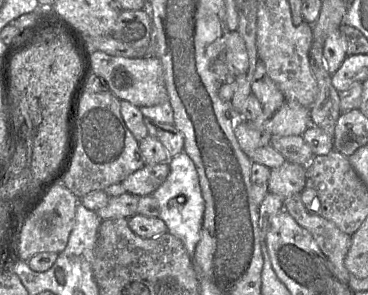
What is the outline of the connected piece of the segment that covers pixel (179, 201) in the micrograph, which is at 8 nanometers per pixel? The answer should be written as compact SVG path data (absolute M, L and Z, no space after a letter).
M184 151L177 156L170 158L168 164L170 167L169 175L162 186L153 192L152 196L157 200L160 207L158 218L164 221L168 232L183 243L193 262L193 255L201 237L201 228L205 210L205 202L201 192L198 173L192 159Z

